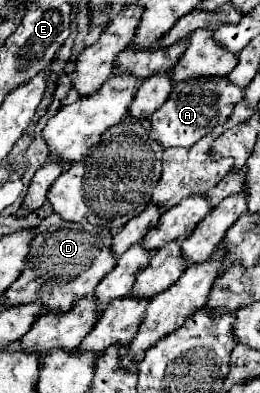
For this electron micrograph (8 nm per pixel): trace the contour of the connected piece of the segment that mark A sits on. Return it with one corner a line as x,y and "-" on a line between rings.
228,77
214,79
188,79
176,83
166,103
150,115
152,131
150,137
162,143
162,147
192,147
198,139
208,135
216,125
224,125
236,103
242,101
244,89
230,83

